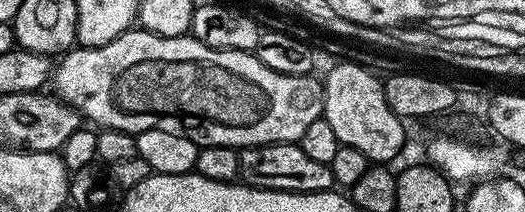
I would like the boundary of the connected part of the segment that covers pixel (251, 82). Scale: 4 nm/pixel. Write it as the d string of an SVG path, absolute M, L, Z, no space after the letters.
M144 29L126 31L121 37L109 41L109 45L100 47L76 46L58 60L53 71L53 91L60 99L64 99L70 107L79 112L84 120L87 119L99 129L117 129L138 133L145 129L165 129L165 133L177 133L181 137L189 137L189 141L198 143L200 147L209 145L225 145L242 149L244 147L260 147L266 143L298 143L301 133L312 121L317 121L323 113L323 83L311 75L282 75L269 69L250 51L218 51L201 41L192 39L190 34L181 36L159 36Z

